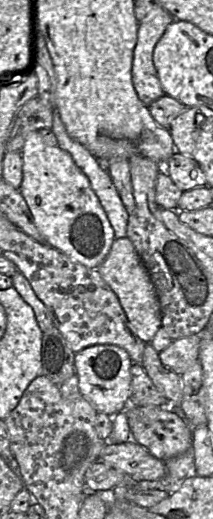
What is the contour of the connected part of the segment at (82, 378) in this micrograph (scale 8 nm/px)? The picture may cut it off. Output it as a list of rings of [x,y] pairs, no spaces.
[[[111,344],[93,345],[75,353],[75,371],[81,395],[99,412],[113,418],[128,408],[131,394],[131,366],[133,362],[124,349]]]

